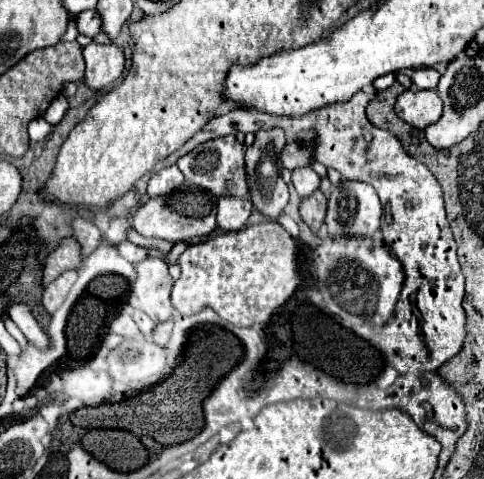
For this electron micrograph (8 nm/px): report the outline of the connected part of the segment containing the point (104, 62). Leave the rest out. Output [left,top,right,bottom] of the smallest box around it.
[82,43,124,91]

